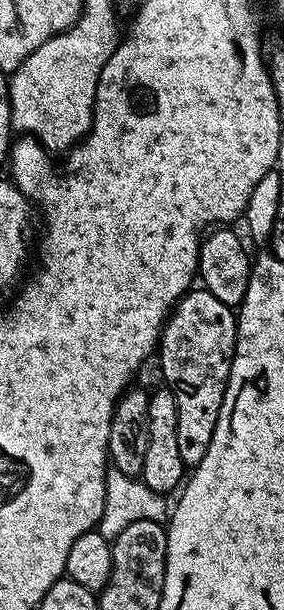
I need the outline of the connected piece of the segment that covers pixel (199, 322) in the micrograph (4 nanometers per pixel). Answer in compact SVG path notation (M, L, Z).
M191 288L174 305L173 311L162 328L162 337L158 340L156 362L162 365L162 378L176 404L176 444L180 460L187 468L193 468L204 460L208 444L212 444L212 432L216 432L216 419L220 417L220 404L224 404L224 392L228 388L228 376L232 368L232 356L236 348L238 320L231 307L220 304L212 292L204 288Z

